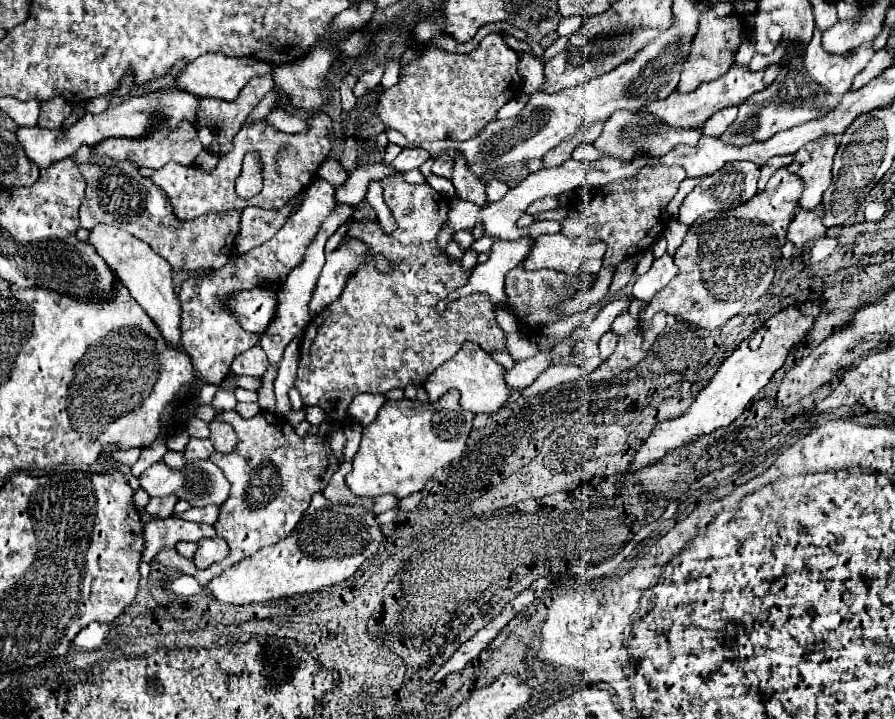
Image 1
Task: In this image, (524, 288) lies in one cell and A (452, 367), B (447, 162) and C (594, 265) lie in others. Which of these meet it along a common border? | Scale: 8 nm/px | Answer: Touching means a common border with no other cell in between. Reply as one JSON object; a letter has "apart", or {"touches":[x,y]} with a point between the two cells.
{"A":"apart","B":"apart","C":{"touches":[551,268]}}

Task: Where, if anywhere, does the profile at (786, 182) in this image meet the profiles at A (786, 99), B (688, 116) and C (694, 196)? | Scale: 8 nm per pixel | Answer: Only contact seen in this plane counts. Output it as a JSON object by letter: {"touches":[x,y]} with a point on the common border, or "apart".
{"A":"apart","B":"apart","C":{"touches":[744,202]}}

